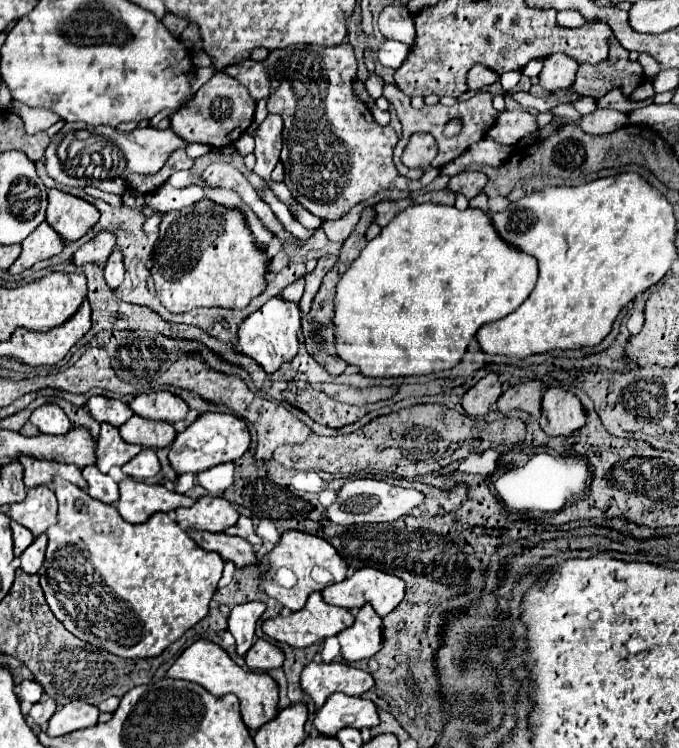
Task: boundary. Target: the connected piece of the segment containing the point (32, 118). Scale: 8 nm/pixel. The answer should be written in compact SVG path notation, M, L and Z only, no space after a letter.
M12 101L10 107L12 113L20 115L22 121L24 121L24 127L28 133L38 133L38 131L46 131L50 125L54 125L56 121L60 121L58 115L50 113L50 111L44 111L44 109L28 109L26 105L22 105L20 101Z

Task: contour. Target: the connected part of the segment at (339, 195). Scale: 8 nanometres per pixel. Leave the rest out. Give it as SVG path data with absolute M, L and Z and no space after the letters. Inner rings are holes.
M342 43L336 47L316 47L316 45L292 45L286 49L274 49L268 53L264 61L246 59L226 69L228 75L240 79L240 83L248 85L252 99L266 99L268 111L278 113L284 119L284 147L282 147L282 163L284 163L284 183L292 191L292 195L316 217L322 221L334 221L344 217L352 207L362 203L364 199L376 195L384 189L398 191L418 191L426 187L440 171L428 173L420 181L402 177L392 163L392 149L398 143L394 129L380 127L370 109L364 107L352 95L352 79L356 77L356 59L350 43ZM272 81L278 81L278 87L272 91Z

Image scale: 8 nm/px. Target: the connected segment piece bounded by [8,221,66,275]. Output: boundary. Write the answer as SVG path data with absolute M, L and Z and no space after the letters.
M42 221L40 227L36 227L36 231L32 231L32 235L28 235L28 239L24 239L22 253L8 271L12 275L18 275L20 271L32 267L34 263L48 259L52 255L58 255L64 249L64 245L66 245L64 239L46 221Z

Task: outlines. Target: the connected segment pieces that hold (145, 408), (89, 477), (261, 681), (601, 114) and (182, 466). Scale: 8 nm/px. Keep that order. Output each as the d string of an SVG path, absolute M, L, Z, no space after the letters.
M152 391L152 393L142 393L138 395L132 403L132 411L136 415L142 415L146 419L164 419L164 421L180 421L186 419L188 415L188 403L170 393L170 391Z
M88 465L82 469L82 477L86 479L88 483L88 493L104 503L116 503L118 499L118 483L102 473L96 465Z
M208 639L194 641L166 671L166 677L172 679L184 679L202 685L206 691L210 691L214 697L222 697L226 693L234 693L240 701L240 713L248 729L256 731L266 721L274 719L278 711L278 685L268 673L260 671L244 671L240 665L236 665L230 655L216 643Z
M596 109L594 113L590 115L582 115L578 121L576 121L586 133L592 133L592 135L602 135L602 133L610 133L612 129L620 129L628 123L626 115L620 113L620 111L614 111L614 109Z
M208 411L208 413L200 415L192 425L188 425L186 431L176 435L168 459L180 475L188 473L188 471L200 473L210 467L216 467L220 463L240 459L250 449L250 443L252 443L252 437L250 437L250 431L248 431L244 419L240 419L238 415L232 415L232 413L210 413Z

